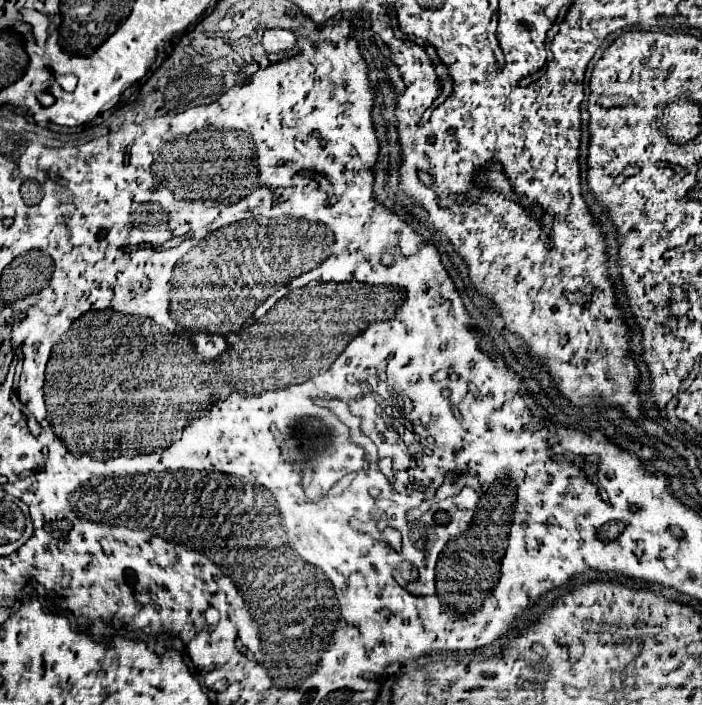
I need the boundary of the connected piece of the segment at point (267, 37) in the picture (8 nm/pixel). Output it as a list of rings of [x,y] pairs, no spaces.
[[[269,29],[269,31],[265,31],[261,45],[265,47],[267,53],[277,55],[277,53],[291,51],[291,49],[297,45],[297,39],[295,39],[295,35],[293,35],[291,31],[287,31],[287,29]]]

